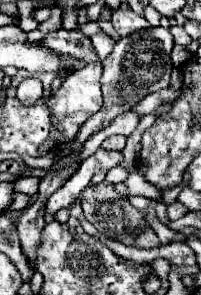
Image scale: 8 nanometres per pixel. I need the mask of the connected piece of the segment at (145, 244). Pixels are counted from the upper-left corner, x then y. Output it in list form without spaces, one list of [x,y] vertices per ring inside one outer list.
[[[150,226],[134,242],[136,242],[138,248],[156,248],[156,246],[160,246],[160,240],[158,240],[158,236],[154,234],[154,230]]]

